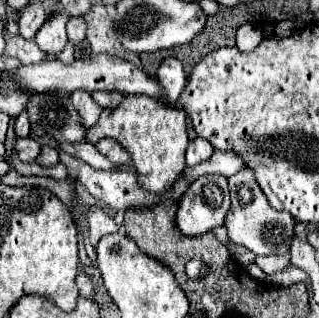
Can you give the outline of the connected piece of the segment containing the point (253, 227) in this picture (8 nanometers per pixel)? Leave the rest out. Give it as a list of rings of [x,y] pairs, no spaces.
[[[249,168],[239,170],[237,174],[229,176],[229,192],[231,192],[231,208],[225,216],[225,228],[231,238],[231,242],[245,246],[257,256],[265,254],[287,254],[291,240],[293,240],[293,226],[295,220],[289,212],[279,212],[269,206],[265,194],[257,186],[257,180],[253,178],[253,172]]]

